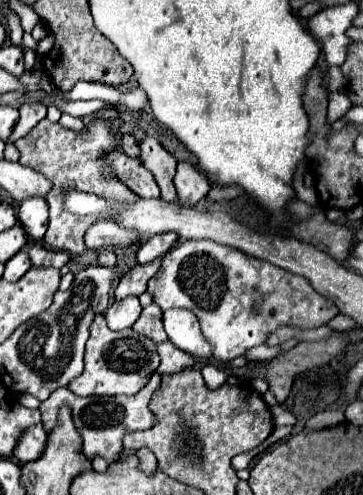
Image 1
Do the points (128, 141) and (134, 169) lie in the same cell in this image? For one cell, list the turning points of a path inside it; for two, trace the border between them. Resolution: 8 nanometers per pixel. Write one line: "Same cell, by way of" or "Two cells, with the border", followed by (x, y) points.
Two cells, with the border (119, 147), (123, 150), (123, 152), (126, 155), (129, 155), (130, 157), (141, 156)

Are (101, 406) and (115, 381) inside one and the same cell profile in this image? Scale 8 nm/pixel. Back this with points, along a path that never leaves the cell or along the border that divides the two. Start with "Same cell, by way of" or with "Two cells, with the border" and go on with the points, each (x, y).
Two cells, with the border (68, 386), (73, 393), (80, 396), (131, 396), (138, 393), (149, 382), (153, 373), (157, 372)

